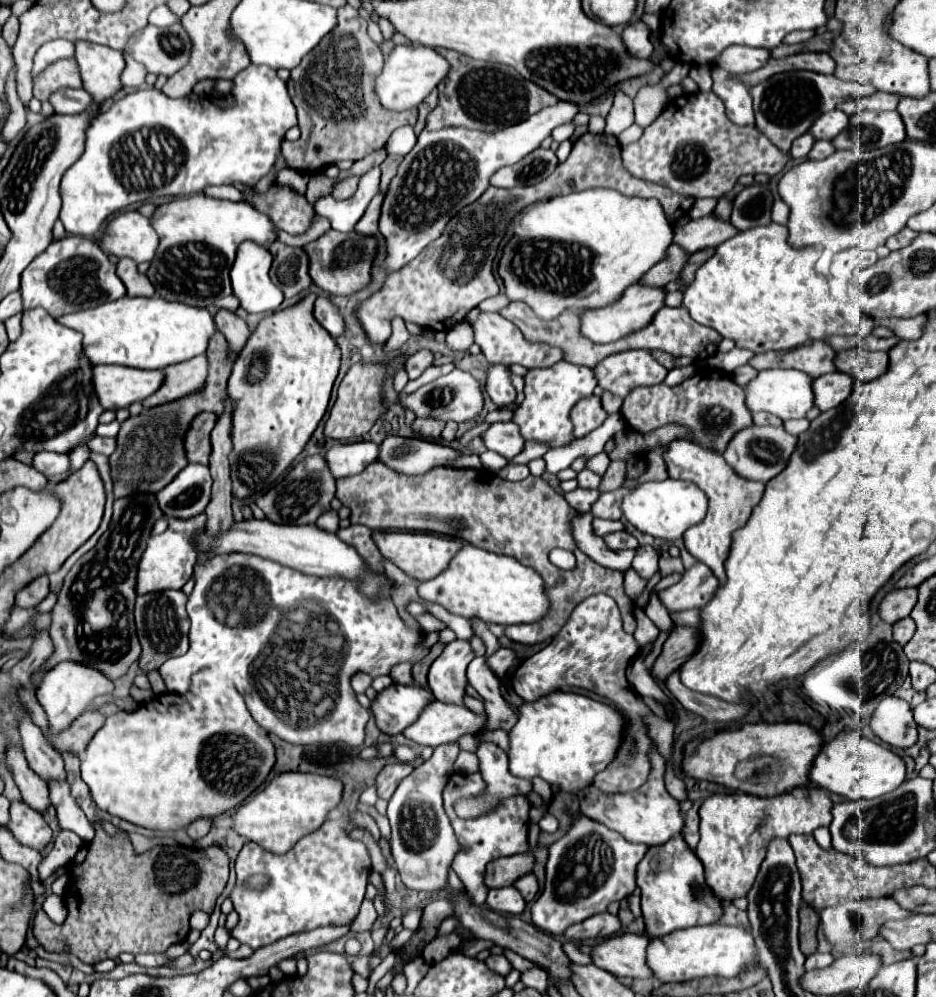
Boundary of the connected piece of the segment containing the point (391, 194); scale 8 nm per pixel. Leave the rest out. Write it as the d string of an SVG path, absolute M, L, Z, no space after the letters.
M559 101L553 107L545 107L533 113L529 119L499 129L495 133L473 131L465 127L445 127L441 131L427 131L417 139L417 145L405 155L403 163L393 177L383 201L379 231L387 241L385 269L397 271L415 259L449 223L449 219L483 195L489 187L493 171L521 161L535 151L551 131L563 123L573 121L579 107L569 101Z

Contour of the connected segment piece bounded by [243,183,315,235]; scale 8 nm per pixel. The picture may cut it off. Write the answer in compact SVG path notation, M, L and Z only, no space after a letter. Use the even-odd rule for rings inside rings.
M273 183L265 193L257 193L253 187L245 189L243 201L265 213L277 229L283 229L291 235L305 233L315 219L315 211L303 195L277 183Z

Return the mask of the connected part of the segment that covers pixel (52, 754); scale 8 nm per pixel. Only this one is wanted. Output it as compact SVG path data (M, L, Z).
M23 717L21 723L21 739L23 739L23 751L27 757L29 767L45 781L65 781L65 769L61 753L57 753L49 741L41 735L37 725L31 721L31 717Z

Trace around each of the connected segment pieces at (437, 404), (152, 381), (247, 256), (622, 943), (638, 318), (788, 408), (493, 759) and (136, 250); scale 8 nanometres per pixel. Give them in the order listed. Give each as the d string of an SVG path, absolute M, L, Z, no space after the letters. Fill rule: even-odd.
M459 369L423 385L413 395L399 395L399 403L403 407L409 407L411 411L415 411L417 417L437 417L443 421L453 419L457 423L471 421L473 417L477 417L483 409L483 401L485 401L485 393L483 393L479 381L471 373L465 373Z
M95 365L93 387L103 409L129 407L135 401L143 401L159 389L163 381L161 371L141 371L121 365Z
M243 241L237 247L237 257L231 269L231 283L233 283L233 295L239 297L241 307L249 313L261 313L261 311L275 311L283 303L283 293L277 289L269 279L271 269L271 253L253 241Z
M629 931L613 935L609 939L591 945L593 965L609 971L615 977L641 977L649 979L649 967L645 965L645 949L649 939L645 935L633 935Z
M641 283L629 285L617 303L603 307L603 309L585 311L581 317L581 331L585 337L589 337L595 343L617 341L625 333L631 333L631 331L637 331L637 329L649 325L651 319L655 317L657 309L661 309L665 305L665 295L667 293L663 287L651 287L651 285L641 285Z
M765 369L759 371L745 387L745 405L751 413L765 411L771 415L787 419L801 419L813 407L813 391L809 375L797 369Z
M483 741L479 743L477 757L481 761L481 775L485 781L485 791L472 799L462 799L454 805L457 817L461 819L475 819L481 813L491 811L499 801L513 797L513 795L529 795L531 793L531 781L521 779L509 773L509 761L503 749L499 749L495 743Z
M137 211L113 217L99 241L105 255L115 255L117 259L129 257L135 263L151 261L157 245L159 237L151 227L149 217L143 217Z

